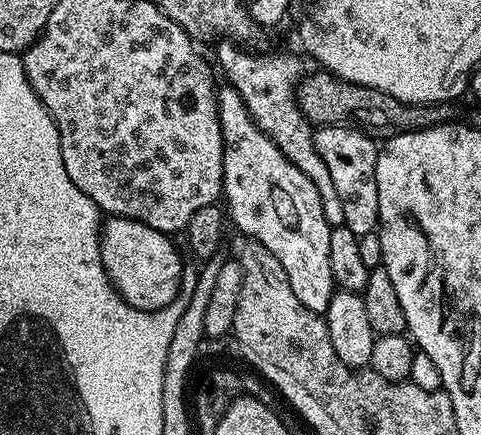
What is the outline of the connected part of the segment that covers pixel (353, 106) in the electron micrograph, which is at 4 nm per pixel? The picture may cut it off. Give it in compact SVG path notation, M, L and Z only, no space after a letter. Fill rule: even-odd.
M316 70L302 79L297 90L297 104L309 123L314 126L344 124L356 126L377 138L388 138L399 134L411 134L415 130L430 128L436 124L452 121L453 104L408 104L383 94L383 90L371 90L367 86L352 84L324 70Z

